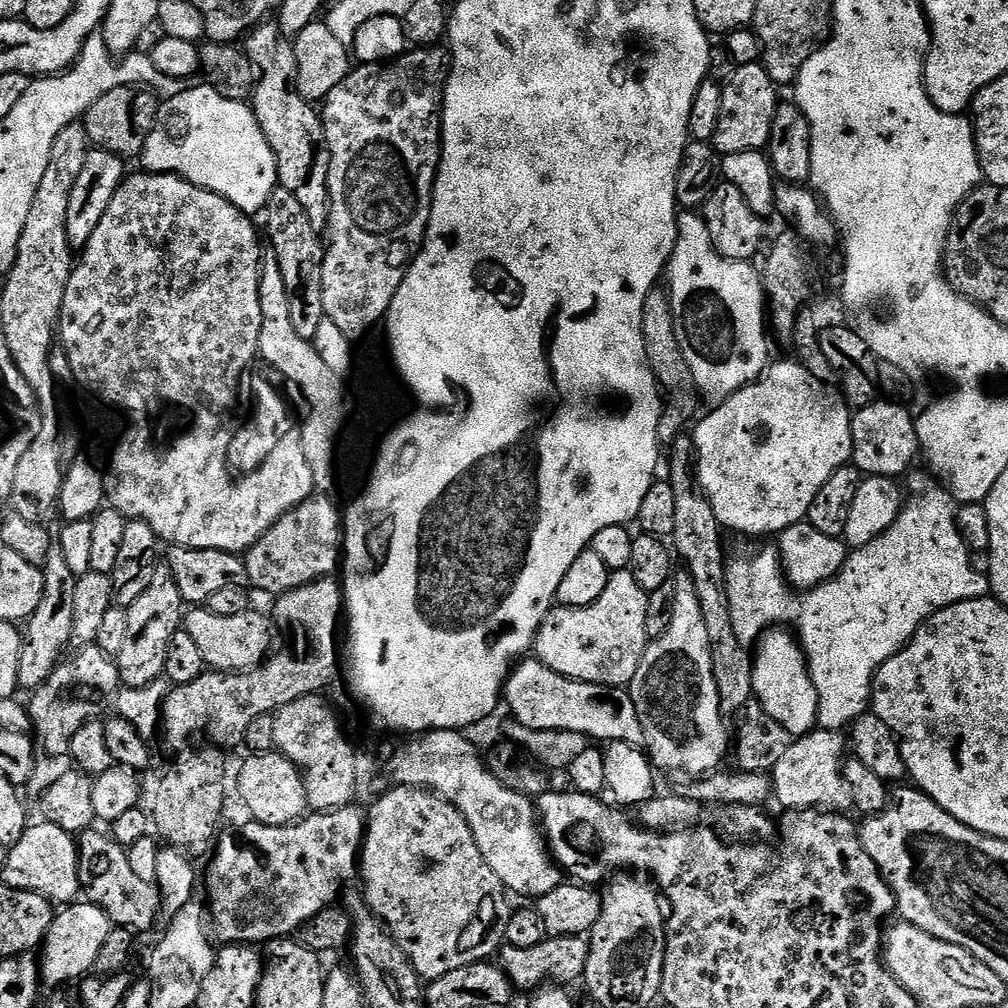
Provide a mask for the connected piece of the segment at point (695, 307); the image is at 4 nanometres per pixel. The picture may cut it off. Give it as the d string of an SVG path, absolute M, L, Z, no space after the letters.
M688 210L679 217L678 223L680 229L674 254L666 269L666 291L672 307L674 334L677 335L678 345L692 372L697 389L720 392L728 387L727 391L733 393L754 383L770 363L770 332L766 327L766 295L761 284L761 275L753 270L751 263L726 260L717 254L703 215Z

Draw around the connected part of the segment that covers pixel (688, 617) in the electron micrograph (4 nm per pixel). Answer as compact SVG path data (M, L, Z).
M684 570L677 571L674 579L674 618L670 630L649 643L630 691L643 729L642 744L653 769L703 778L717 771L723 765L720 763L724 755L727 752L729 755L730 728L720 713L710 634L706 634L706 621L702 618L702 606L698 606L694 582Z

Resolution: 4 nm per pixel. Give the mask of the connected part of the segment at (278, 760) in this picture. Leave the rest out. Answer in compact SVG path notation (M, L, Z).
M279 750L248 754L245 757L244 765L236 776L236 788L252 815L249 817L255 823L279 828L297 823L309 811L309 806L304 774L296 767L296 763Z

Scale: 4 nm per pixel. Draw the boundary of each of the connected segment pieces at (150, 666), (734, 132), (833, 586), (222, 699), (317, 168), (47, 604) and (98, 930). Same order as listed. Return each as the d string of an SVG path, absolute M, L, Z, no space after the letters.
M161 566L156 569L154 582L128 607L128 633L122 650L114 657L118 666L120 682L124 688L140 688L150 686L164 676L166 666L166 650L170 647L170 638L181 631L182 621L186 615L186 605L178 586L174 582L171 571Z
M763 63L741 64L736 73L723 85L722 114L718 114L718 130L714 130L711 145L721 157L730 154L742 154L746 150L759 152L767 149L770 138L770 126L774 126L774 114L778 97L777 81L766 74Z
M917 470L911 471L909 476L907 477L908 486L914 496L913 500L910 499L903 505L900 509L900 513L898 513L896 520L893 524L885 530L880 537L874 538L872 542L868 545L864 545L861 548L857 548L855 550L849 551L848 558L845 560L844 565L841 566L839 572L836 575L831 576L828 580L822 582L817 588L809 588L807 591L801 595L799 591L793 589L792 585L788 583L784 578L784 567L780 564L780 554L779 551L775 547L772 548L764 548L761 552L756 552L752 557L747 560L746 557L740 556L737 560L729 559L727 561L725 570L724 570L724 587L728 590L728 605L730 606L730 622L734 622L734 634L738 634L738 642L742 642L746 646L752 646L759 641L760 637L764 635L765 632L768 631L769 628L779 625L781 622L788 622L784 620L793 620L796 623L795 631L798 633L798 639L800 641L800 647L804 649L804 657L808 659L808 672L812 675L812 681L814 682L816 689L818 690L818 710L820 711L820 719L818 721L819 727L823 729L825 732L840 732L841 730L847 729L849 726L853 724L853 722L860 716L865 715L869 711L870 701L872 699L872 680L876 677L876 671L883 666L885 662L887 662L890 658L894 658L894 654L898 654L902 651L902 649L912 640L912 635L918 631L922 625L929 620L935 612L938 610L942 610L946 606L950 606L951 604L957 604L958 602L962 602L963 600L979 600L981 598L987 597L990 592L990 585L988 582L987 576L983 576L982 574L978 574L978 570L974 570L974 566L970 566L970 558L968 557L970 548L968 544L965 543L963 538L963 534L959 532L959 526L957 524L957 513L958 513L958 504L957 501L952 499L952 493L948 491L943 484L941 484L931 473L927 471L924 472L916 472Z
M325 578L315 580L313 584L291 588L290 591L275 597L276 616L274 615L274 628L277 633L288 636L292 645L288 652L277 651L269 655L264 663L251 668L249 672L218 672L206 670L194 682L175 685L167 693L163 704L162 736L164 744L172 754L180 754L193 743L199 732L208 728L208 736L213 745L221 750L240 748L246 738L246 729L250 722L259 716L271 716L282 706L290 706L290 702L298 702L298 698L315 696L323 693L324 687L332 680L336 672L336 631L342 628L342 609L344 607L344 594L339 579Z
M265 22L257 24L246 37L246 51L248 57L254 62L256 71L256 88L250 97L250 107L252 113L256 115L258 126L262 134L266 134L266 140L270 142L270 150L274 150L276 155L276 178L279 187L285 188L306 210L306 215L310 218L312 225L317 230L324 230L328 227L330 218L330 146L324 133L324 121L321 113L314 109L313 101L302 98L298 94L298 58L296 57L296 45L280 29L279 23Z
M54 546L50 550L48 563L43 565L42 571L44 573L42 602L38 602L38 610L34 610L34 614L26 621L26 627L22 632L24 645L22 662L18 662L18 678L20 688L24 690L26 688L35 690L45 684L62 657L69 651L68 644L73 643L74 586L78 578L72 573L70 566L66 566L66 554L59 546Z
M73 902L61 907L55 913L48 937L44 939L42 953L38 963L43 983L64 984L89 975L96 967L98 950L102 950L102 942L106 942L106 934L114 927L112 919L97 904Z

